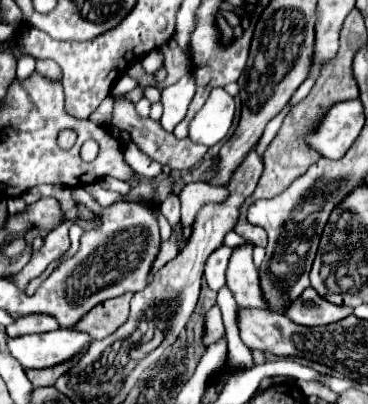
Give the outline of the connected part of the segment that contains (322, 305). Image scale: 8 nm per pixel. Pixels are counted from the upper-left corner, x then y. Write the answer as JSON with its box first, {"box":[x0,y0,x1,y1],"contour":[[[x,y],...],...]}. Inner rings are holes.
{"box":[286,287,352,327],"contour":[[[308,287],[298,301],[294,301],[286,309],[286,317],[290,317],[294,323],[304,325],[304,327],[314,327],[314,325],[328,325],[336,323],[352,313],[350,307],[338,307],[322,299],[312,287]]]}

